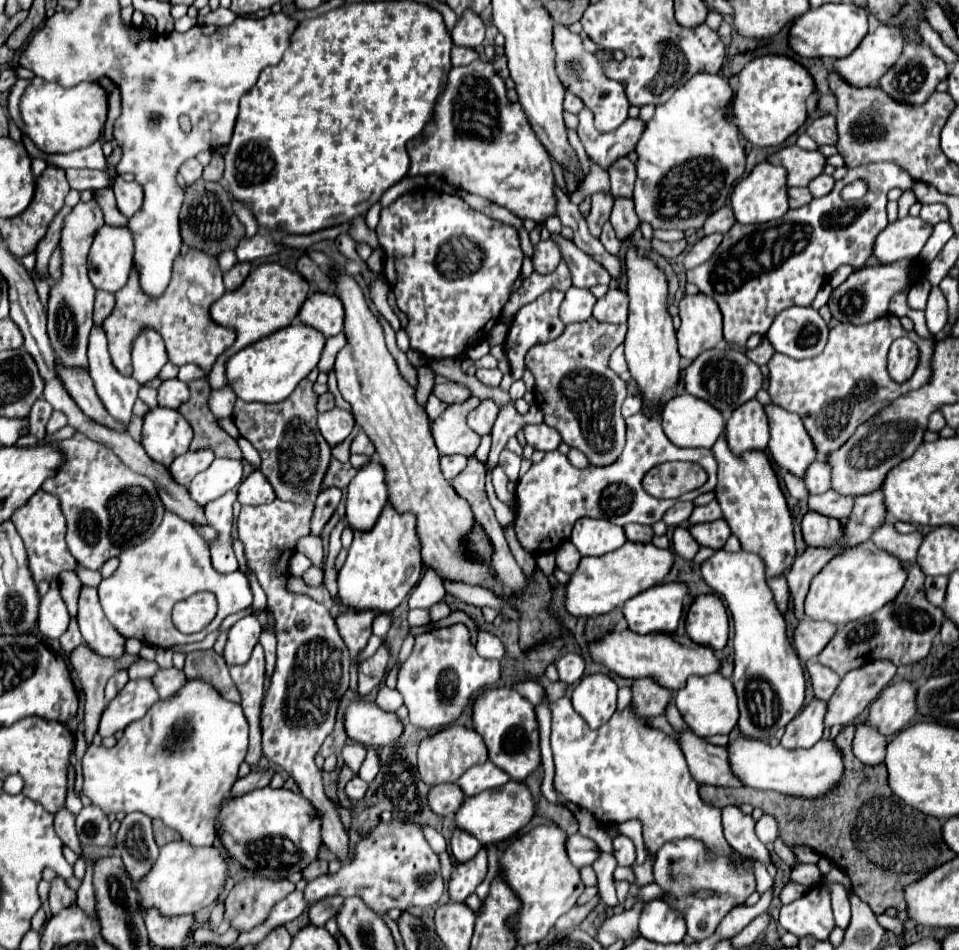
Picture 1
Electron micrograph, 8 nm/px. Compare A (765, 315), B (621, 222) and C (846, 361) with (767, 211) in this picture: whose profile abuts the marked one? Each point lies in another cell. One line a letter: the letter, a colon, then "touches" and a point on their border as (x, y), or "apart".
A: touches (762, 223)
B: apart
C: apart

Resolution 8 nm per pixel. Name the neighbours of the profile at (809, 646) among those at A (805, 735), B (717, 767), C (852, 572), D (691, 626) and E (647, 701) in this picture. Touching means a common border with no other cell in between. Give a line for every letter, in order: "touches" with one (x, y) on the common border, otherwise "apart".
A: apart
B: apart
C: touches (821, 621)
D: apart
E: apart

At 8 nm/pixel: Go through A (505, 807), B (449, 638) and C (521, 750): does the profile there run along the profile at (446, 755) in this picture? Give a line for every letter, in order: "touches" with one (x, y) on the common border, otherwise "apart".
A: apart
B: touches (440, 728)
C: touches (483, 741)

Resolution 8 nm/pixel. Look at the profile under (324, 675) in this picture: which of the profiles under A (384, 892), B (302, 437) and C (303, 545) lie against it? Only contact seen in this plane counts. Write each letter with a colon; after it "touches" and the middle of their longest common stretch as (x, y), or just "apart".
A: touches (350, 856)
B: touches (293, 503)
C: touches (297, 539)

